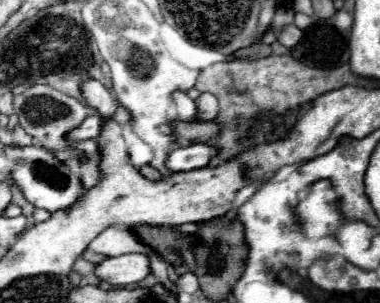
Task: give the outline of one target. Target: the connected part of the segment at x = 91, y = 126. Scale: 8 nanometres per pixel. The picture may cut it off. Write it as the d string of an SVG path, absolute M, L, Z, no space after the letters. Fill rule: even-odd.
M91 115L85 119L85 123L81 125L81 129L73 129L71 137L73 139L97 139L103 131L103 125L105 125L105 119L99 117L99 115Z

